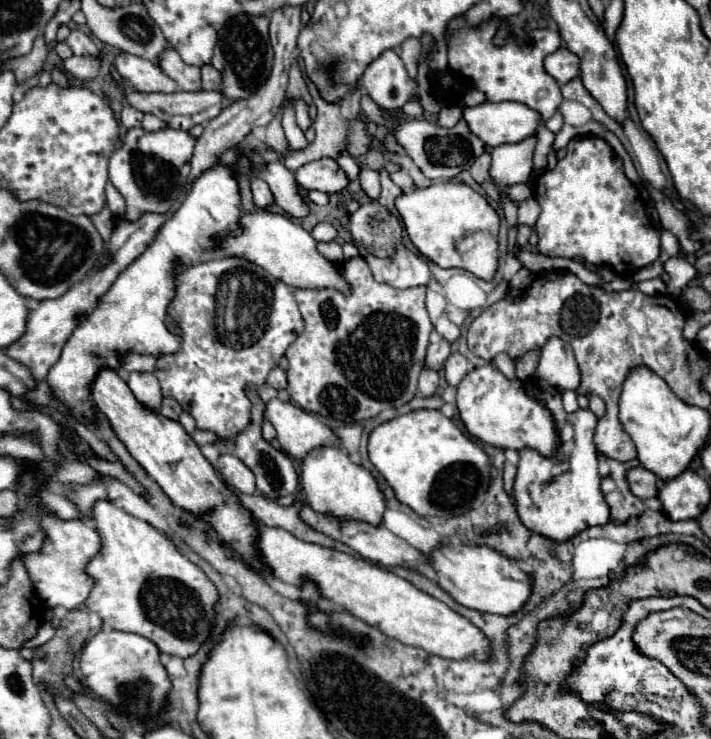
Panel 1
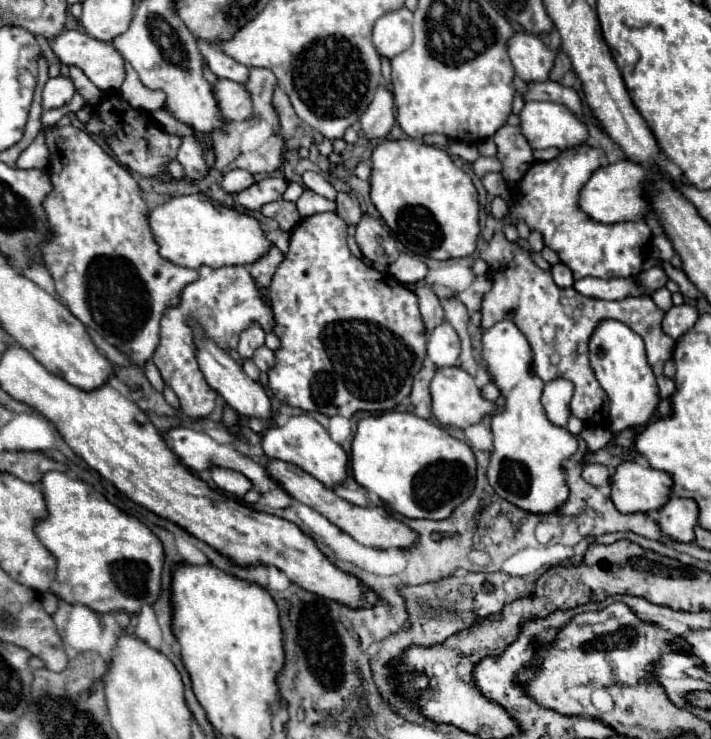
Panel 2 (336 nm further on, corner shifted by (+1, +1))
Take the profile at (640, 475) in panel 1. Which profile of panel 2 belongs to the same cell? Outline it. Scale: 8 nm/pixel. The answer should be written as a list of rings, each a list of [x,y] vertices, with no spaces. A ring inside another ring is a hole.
[[[589,464],[585,466],[583,470],[583,478],[593,484],[593,486],[611,486],[611,472],[607,466],[601,466],[601,464]]]

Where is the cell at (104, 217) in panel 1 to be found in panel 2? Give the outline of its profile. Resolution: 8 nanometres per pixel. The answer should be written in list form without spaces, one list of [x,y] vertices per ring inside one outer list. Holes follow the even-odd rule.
[[[45,126],[43,128],[45,132],[45,140],[47,140],[47,146],[49,146],[49,152],[51,152],[51,166],[49,166],[49,172],[51,172],[51,182],[53,182],[53,192],[45,198],[43,206],[45,206],[45,212],[47,212],[47,218],[49,218],[49,226],[51,230],[55,232],[55,236],[43,246],[43,256],[45,256],[45,264],[55,280],[55,290],[61,298],[65,298],[69,310],[87,326],[87,328],[93,328],[93,330],[99,330],[103,334],[103,338],[113,344],[115,348],[119,348],[121,352],[127,354],[127,358],[137,364],[137,366],[145,366],[145,362],[149,362],[153,358],[153,350],[157,350],[157,342],[159,342],[159,320],[165,312],[165,308],[169,304],[177,304],[179,302],[179,294],[183,290],[185,284],[197,280],[197,270],[191,270],[191,268],[183,268],[183,266],[177,266],[169,260],[165,260],[161,254],[159,254],[159,246],[153,238],[153,232],[151,232],[151,226],[149,226],[149,206],[145,204],[145,200],[141,198],[141,188],[137,184],[137,180],[131,176],[131,172],[119,164],[103,146],[99,146],[89,132],[85,130],[79,130],[75,126]]]

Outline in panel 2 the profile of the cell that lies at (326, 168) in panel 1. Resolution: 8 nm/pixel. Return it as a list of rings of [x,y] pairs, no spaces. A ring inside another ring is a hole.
[[[277,174],[277,176],[265,178],[265,180],[253,184],[247,190],[241,190],[237,194],[237,202],[247,210],[259,210],[263,204],[279,200],[283,196],[283,192],[287,190],[287,186],[289,186],[289,180],[285,180],[283,176]]]

